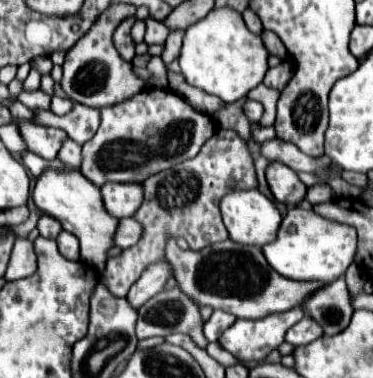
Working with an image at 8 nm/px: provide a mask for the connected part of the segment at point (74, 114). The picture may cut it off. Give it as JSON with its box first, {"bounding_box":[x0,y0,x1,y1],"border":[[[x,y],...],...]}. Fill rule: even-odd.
{"bounding_box":[36,103,100,145],"border":[[[80,103],[74,105],[74,109],[68,115],[54,115],[52,111],[36,111],[36,123],[48,125],[48,127],[58,127],[68,133],[70,139],[74,139],[78,145],[84,145],[92,135],[96,133],[100,125],[100,111],[94,107],[84,107]]]}

